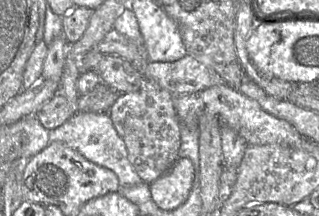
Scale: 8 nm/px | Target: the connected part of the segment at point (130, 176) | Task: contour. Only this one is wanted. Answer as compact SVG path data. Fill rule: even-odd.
M77 113L60 127L51 130L49 140L63 142L87 160L111 170L117 176L121 188L129 188L143 182L130 163L126 145L107 113Z

